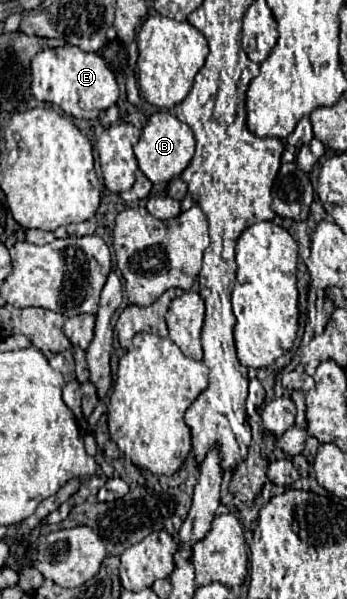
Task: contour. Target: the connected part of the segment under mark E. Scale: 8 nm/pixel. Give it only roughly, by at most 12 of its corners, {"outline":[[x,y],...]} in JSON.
{"outline":[[78,46],[32,60],[32,94],[92,120],[118,100],[104,58]]}

